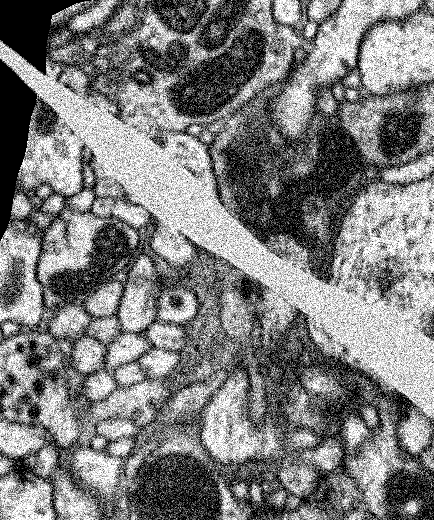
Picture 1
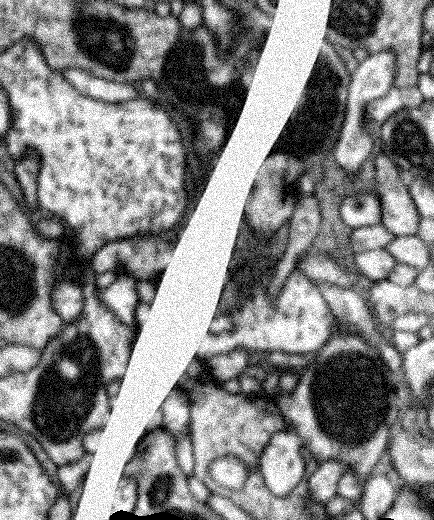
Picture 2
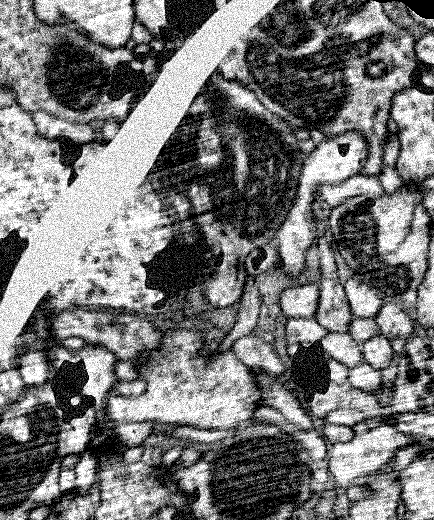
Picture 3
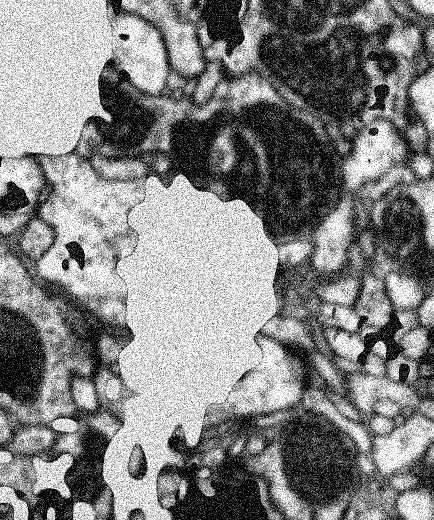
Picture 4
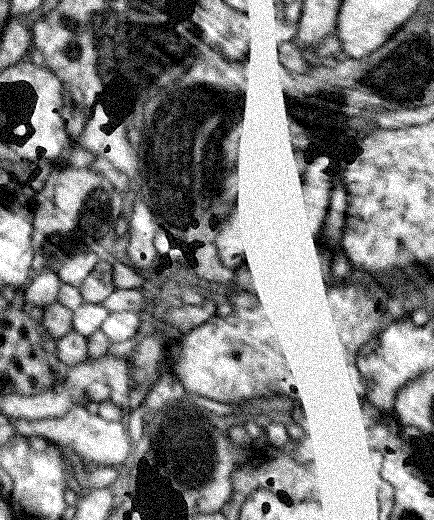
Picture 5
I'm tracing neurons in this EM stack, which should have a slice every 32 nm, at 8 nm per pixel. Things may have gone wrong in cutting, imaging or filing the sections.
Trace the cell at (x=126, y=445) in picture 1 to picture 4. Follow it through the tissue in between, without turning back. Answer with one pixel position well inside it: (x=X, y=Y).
(x=382, y=425)

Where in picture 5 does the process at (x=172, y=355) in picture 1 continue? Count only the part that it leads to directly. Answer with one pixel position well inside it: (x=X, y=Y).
(x=119, y=326)

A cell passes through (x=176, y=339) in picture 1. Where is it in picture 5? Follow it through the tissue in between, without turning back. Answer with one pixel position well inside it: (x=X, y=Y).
(x=130, y=300)

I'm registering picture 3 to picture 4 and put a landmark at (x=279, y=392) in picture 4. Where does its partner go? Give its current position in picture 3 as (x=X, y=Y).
(x=231, y=411)

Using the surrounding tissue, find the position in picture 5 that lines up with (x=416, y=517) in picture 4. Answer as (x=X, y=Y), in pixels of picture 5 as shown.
(x=96, y=514)

